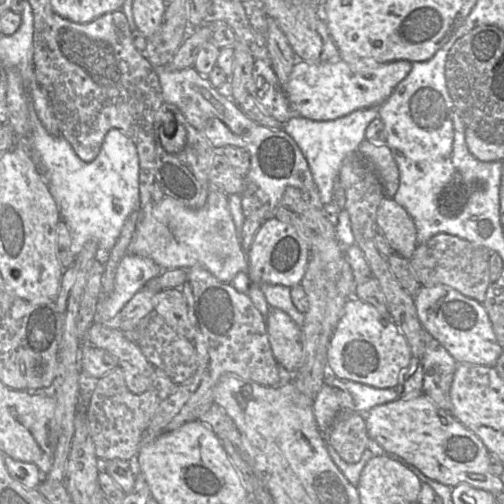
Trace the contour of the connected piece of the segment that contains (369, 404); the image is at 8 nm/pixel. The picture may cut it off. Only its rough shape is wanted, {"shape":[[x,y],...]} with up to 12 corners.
{"shape":[[349,379],[342,382],[355,410],[400,398],[394,388],[376,388]]}

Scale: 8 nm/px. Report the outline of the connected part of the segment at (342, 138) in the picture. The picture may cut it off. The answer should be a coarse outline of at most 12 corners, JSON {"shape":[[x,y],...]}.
{"shape":[[378,107],[283,125],[306,158],[321,202],[333,203],[343,160]]}

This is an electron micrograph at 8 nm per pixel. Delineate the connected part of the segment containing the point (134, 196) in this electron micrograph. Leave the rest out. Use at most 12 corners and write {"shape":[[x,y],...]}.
{"shape":[[29,97],[30,153],[72,236],[104,265],[139,208],[135,144],[95,160],[50,134]]}

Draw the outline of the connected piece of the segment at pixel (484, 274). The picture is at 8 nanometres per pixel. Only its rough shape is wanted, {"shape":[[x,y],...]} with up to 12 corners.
{"shape":[[440,233],[410,267],[422,286],[446,285],[483,303],[490,251]]}

